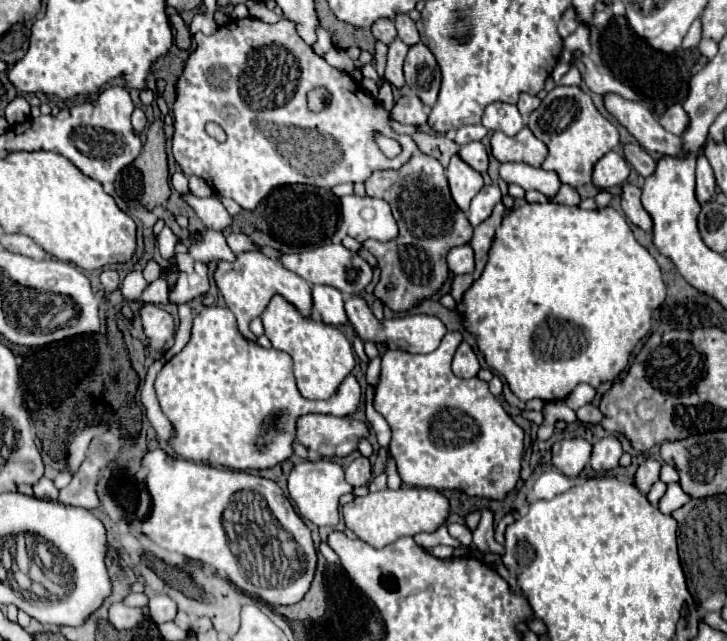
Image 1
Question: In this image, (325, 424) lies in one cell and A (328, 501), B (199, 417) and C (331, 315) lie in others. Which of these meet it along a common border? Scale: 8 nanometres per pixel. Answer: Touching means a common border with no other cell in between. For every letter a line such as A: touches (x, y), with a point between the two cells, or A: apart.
A: touches (327, 458)
B: touches (316, 413)
C: apart

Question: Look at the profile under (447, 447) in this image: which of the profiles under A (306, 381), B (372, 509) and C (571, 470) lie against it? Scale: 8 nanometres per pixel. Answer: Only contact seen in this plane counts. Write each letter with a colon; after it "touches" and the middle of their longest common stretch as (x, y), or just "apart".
A: apart
B: touches (421, 487)
C: apart

